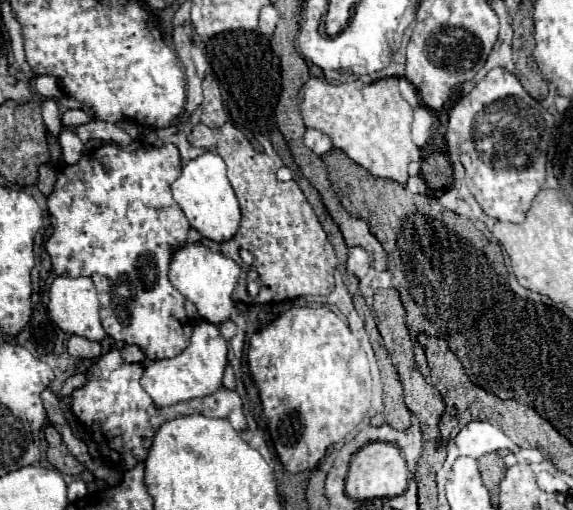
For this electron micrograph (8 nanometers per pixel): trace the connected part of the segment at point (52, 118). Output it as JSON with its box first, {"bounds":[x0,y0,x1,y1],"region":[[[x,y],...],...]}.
{"bounds":[42,100,62,136],"region":[[[44,100],[42,102],[42,118],[44,118],[44,124],[48,126],[48,130],[54,136],[58,136],[62,130],[62,122],[60,122],[60,112],[58,112],[56,100]]]}

